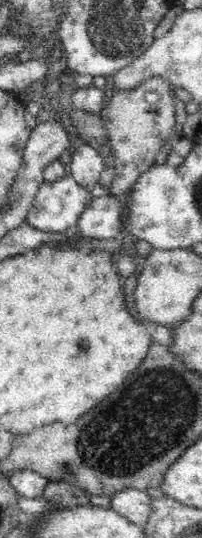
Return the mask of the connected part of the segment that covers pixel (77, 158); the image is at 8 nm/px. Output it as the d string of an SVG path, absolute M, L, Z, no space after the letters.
M87 142L69 152L67 157L70 160L70 174L81 187L91 191L98 185L105 161L96 149Z

